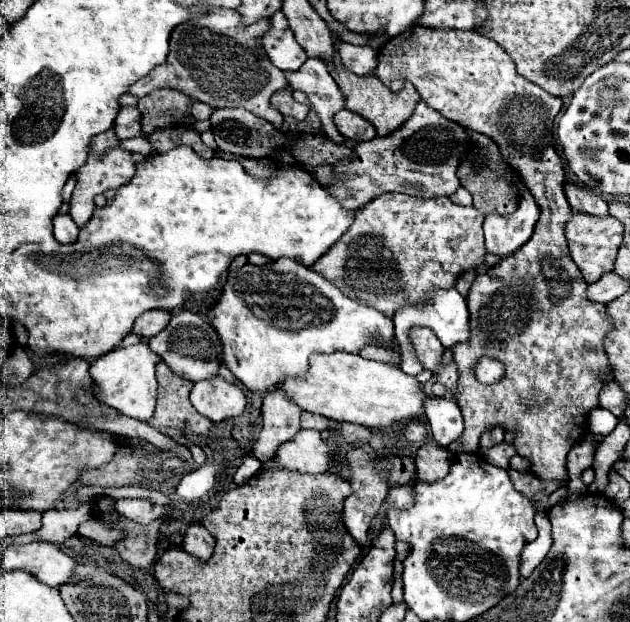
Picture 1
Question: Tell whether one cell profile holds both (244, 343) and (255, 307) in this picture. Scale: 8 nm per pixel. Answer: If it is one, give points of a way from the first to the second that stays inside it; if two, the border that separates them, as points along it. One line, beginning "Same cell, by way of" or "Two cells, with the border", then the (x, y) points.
Same cell, by way of (267, 322)

